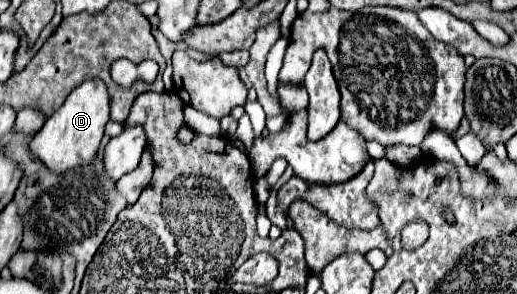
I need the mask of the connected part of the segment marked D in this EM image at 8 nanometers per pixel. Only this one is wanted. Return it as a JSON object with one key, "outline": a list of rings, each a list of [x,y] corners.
{"outline":[[[89,79],[71,91],[67,101],[45,121],[43,129],[31,141],[31,153],[41,159],[53,173],[65,173],[69,169],[91,163],[97,155],[99,143],[105,135],[109,121],[109,93],[101,79]]]}

